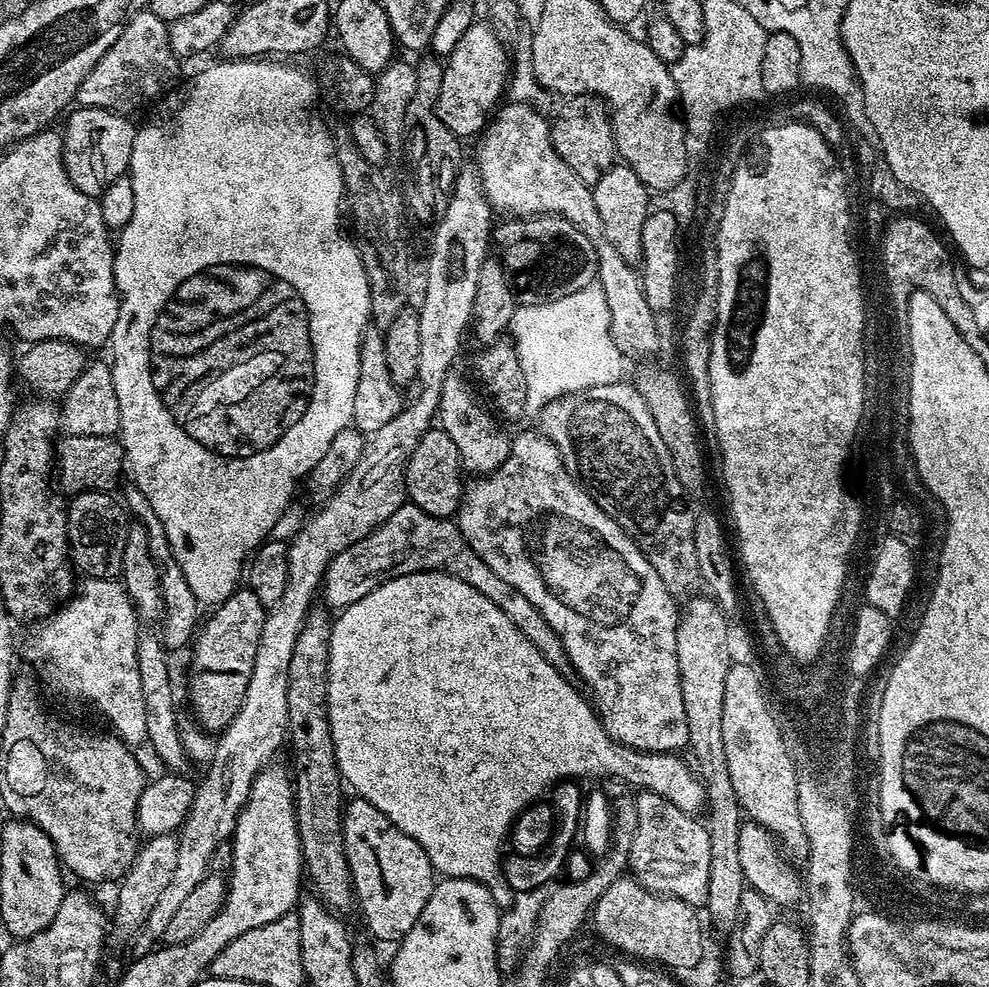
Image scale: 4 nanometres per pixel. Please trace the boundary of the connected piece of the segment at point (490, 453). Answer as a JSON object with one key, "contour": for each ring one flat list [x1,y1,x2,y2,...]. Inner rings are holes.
{"contour":[[458,372,448,374,439,396,437,419,439,427,453,439,460,454,461,465,472,474,487,474,497,469,509,456,511,439,496,424,495,415,481,393]]}

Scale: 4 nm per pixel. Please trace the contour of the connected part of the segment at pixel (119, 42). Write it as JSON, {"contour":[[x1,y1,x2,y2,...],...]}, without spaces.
{"contour":[[150,10,135,12,118,34,114,46,98,58,94,70,82,78,75,103,82,108,105,108,111,112,133,114,143,104,156,100,176,80,181,61,174,54,168,37,168,25]]}

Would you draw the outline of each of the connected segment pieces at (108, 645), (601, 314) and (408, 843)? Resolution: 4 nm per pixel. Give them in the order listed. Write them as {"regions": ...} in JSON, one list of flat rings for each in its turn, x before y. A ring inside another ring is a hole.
{"regions":[[[88,578,83,582,81,592,79,589,51,616,31,625,28,656,44,667,54,691,89,704,98,715,105,716,112,723,111,731,125,744,143,745,148,731,138,664,142,635,136,605,119,579]],[[599,283,591,284,589,288,583,288,574,294,566,294,557,300,528,302,525,308,524,305,517,307,510,325,510,336,515,343,518,362,526,378,524,407,529,413,539,413,551,400,559,400,561,396,570,396,573,392,621,383,620,371,623,370,625,361,611,337,610,310,607,309,606,294]],[[352,798,347,801,344,813,344,849,348,865,352,871,352,881,356,883,356,898,358,908,364,911,364,920,368,923,368,928,377,941,392,940,399,942,404,939,404,935,418,922,418,914,426,906,434,887,434,869,429,862,428,856,414,838,410,838,382,810,378,810,369,800]]]}

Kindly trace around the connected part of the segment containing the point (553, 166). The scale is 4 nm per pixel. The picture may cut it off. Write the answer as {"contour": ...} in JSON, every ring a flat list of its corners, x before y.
{"contour":[[505,103,479,140,474,168,480,173,486,198,497,213,504,212,500,214,512,218,541,214,564,216,580,227,580,232,596,247,598,271,604,268,604,272,616,272,618,250,614,250,610,238,604,236,602,218,598,206,594,206,591,187,559,156,552,144,552,125,545,113,529,104]]}

